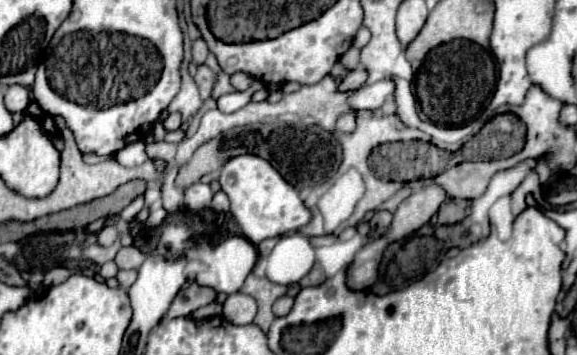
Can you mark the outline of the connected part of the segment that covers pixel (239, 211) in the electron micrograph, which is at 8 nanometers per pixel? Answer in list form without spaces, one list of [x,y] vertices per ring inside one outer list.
[[[252,154],[232,158],[220,170],[220,184],[230,198],[230,212],[236,224],[240,224],[242,234],[252,244],[286,232],[296,232],[312,220],[312,212],[306,208],[300,192],[290,186],[264,158],[254,158]]]

